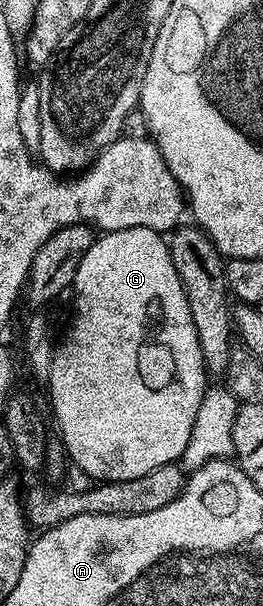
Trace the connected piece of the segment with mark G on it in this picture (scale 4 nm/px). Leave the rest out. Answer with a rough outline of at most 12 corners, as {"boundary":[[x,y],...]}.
{"boundary":[[100,233],[51,410],[91,480],[179,462],[209,373],[164,235]]}

